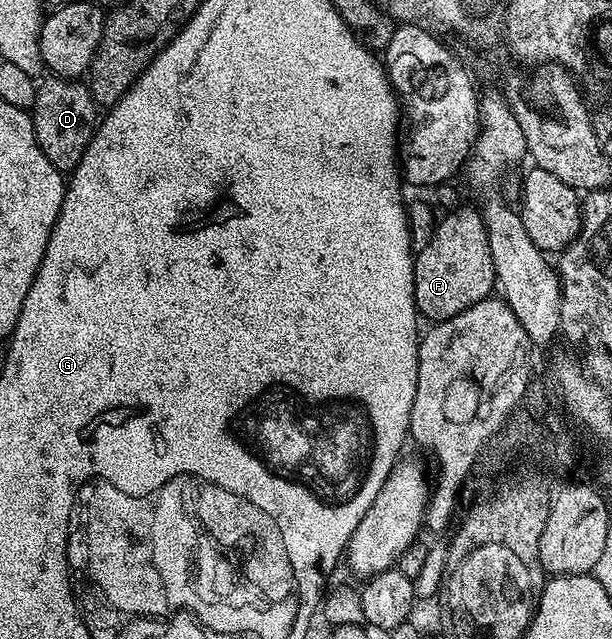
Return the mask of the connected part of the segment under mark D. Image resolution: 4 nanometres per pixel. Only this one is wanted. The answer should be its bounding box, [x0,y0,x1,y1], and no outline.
[32,77,100,173]

